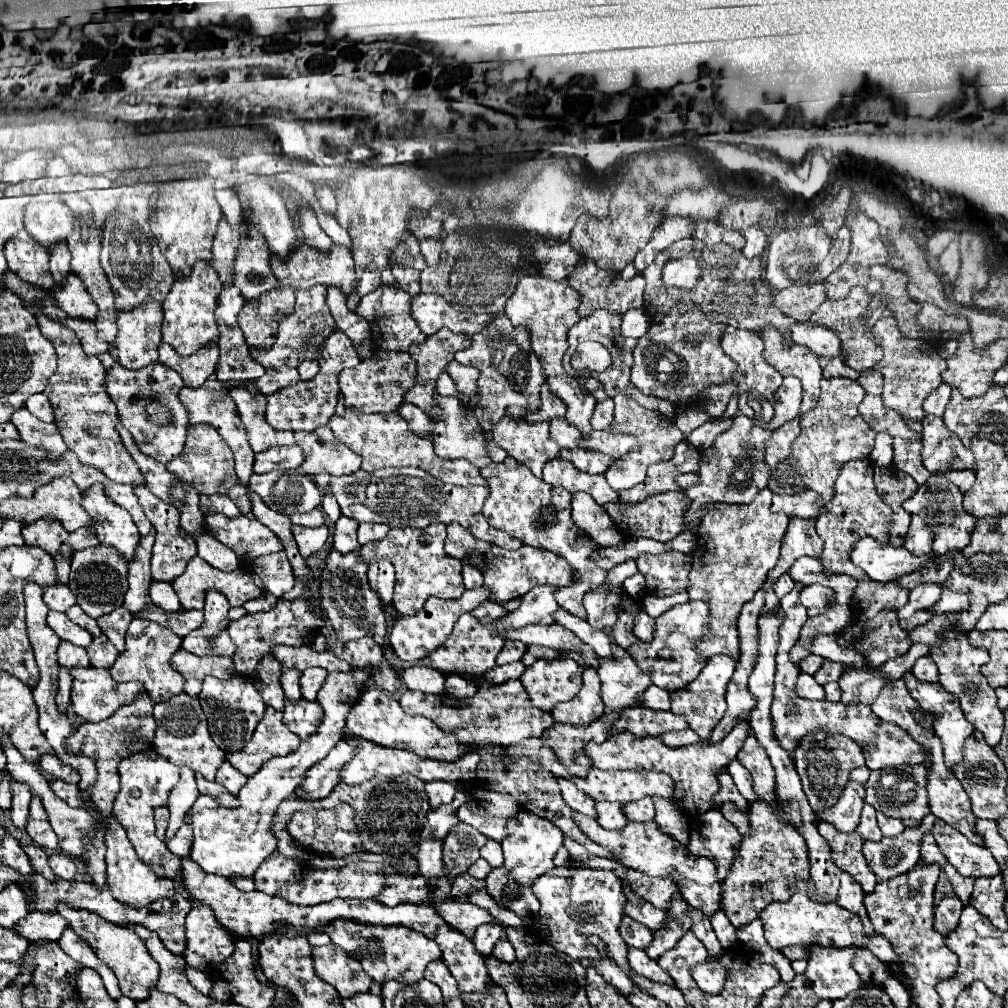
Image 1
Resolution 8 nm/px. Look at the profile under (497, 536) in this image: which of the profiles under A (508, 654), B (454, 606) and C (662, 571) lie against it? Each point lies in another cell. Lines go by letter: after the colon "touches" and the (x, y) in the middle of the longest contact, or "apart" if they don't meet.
A: apart
B: apart
C: apart

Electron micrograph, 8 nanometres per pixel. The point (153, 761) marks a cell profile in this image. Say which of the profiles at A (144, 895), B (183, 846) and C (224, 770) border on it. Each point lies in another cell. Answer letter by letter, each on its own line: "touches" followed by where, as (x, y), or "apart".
A: touches (138, 856)
B: touches (172, 851)
C: apart

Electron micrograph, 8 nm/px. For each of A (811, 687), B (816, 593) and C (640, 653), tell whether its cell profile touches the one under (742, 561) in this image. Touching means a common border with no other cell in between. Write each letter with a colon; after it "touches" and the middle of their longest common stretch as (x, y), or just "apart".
A: apart
B: apart
C: touches (707, 624)

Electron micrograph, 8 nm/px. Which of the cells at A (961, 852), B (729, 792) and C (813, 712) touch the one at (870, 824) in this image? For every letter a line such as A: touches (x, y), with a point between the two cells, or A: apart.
A: apart
B: apart
C: apart

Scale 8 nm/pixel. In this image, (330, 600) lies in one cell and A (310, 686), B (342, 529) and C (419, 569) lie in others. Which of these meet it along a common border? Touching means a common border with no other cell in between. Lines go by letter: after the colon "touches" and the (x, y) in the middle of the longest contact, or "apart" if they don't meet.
A: apart
B: touches (344, 553)
C: touches (360, 558)

